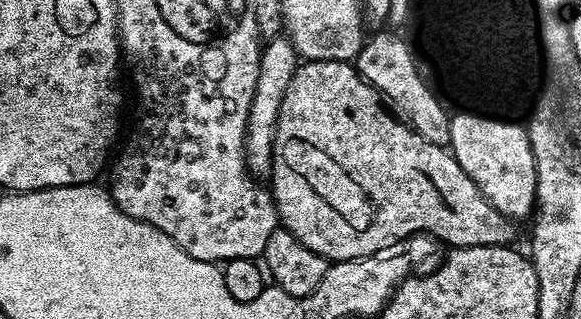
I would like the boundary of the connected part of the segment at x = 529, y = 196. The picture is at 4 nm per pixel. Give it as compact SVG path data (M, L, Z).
M454 112L450 117L450 147L456 162L476 182L486 201L500 214L511 218L529 217L536 198L536 162L529 134L522 124L477 116L474 112Z

